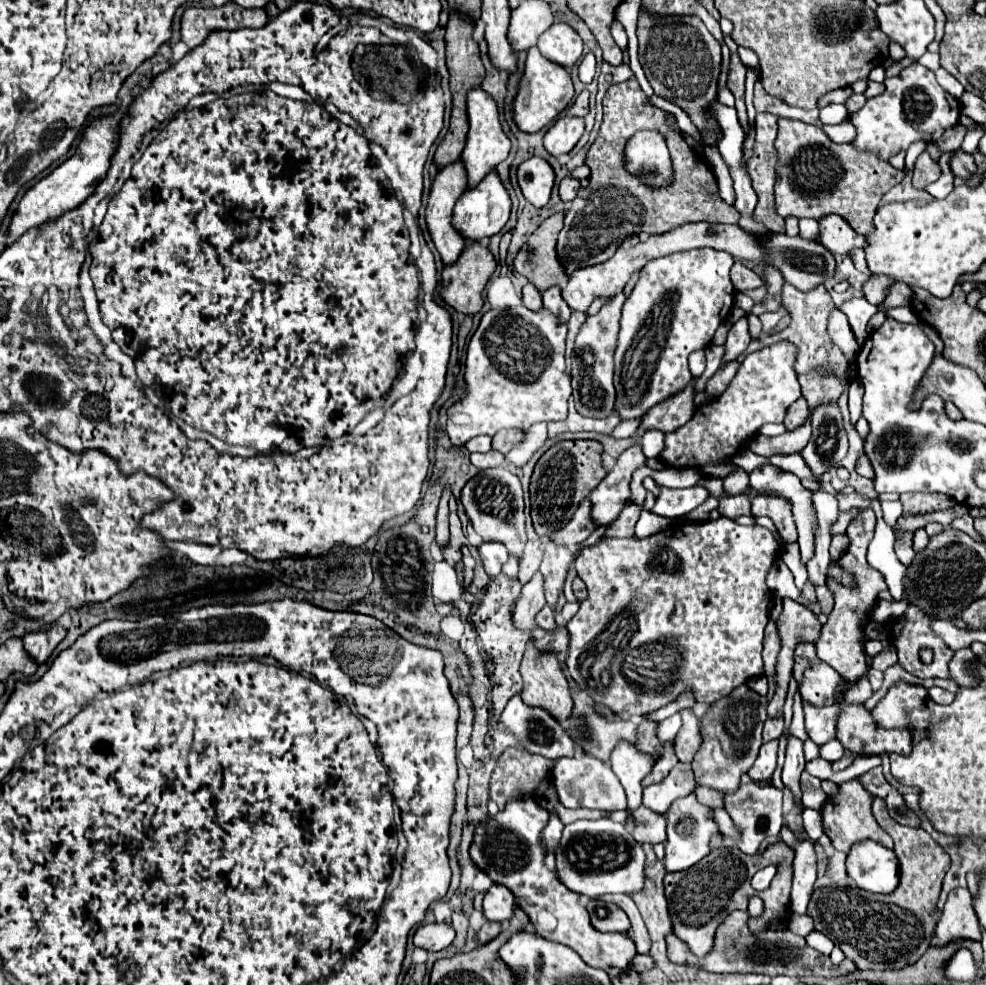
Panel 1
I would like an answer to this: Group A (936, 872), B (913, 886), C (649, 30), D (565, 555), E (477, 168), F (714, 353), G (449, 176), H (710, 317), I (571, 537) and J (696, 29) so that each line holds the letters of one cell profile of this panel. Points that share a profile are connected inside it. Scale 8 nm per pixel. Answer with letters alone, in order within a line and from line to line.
A B
C J
D
E
F
G
H
I

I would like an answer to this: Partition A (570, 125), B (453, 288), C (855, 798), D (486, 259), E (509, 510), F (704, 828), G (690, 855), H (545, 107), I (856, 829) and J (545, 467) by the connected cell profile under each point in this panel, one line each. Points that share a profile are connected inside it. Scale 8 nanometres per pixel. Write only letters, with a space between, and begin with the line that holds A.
A
B D
C I
E
F G
H
J

